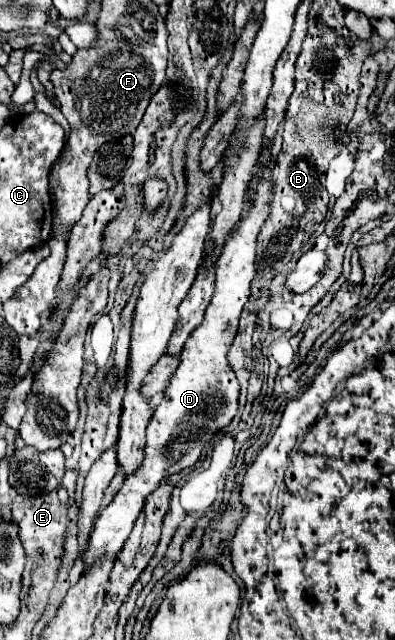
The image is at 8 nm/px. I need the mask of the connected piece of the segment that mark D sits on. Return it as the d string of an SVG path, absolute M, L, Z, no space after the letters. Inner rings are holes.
M273 163L267 167L255 165L251 171L251 179L247 183L247 207L229 233L225 247L215 263L215 291L213 299L205 309L201 325L193 329L189 339L183 345L179 355L181 363L167 387L159 407L155 409L149 427L147 427L147 443L143 447L143 465L131 479L125 479L123 487L115 495L115 499L99 511L95 517L93 529L89 533L87 549L79 557L83 563L83 573L87 573L101 557L113 557L121 551L127 541L137 515L141 513L147 495L155 491L161 479L179 473L185 467L193 467L207 443L231 423L237 413L237 397L239 397L239 381L227 363L229 345L237 333L239 315L249 297L249 283L255 275L255 243L271 213L271 201L275 195L275 179L273 179Z

